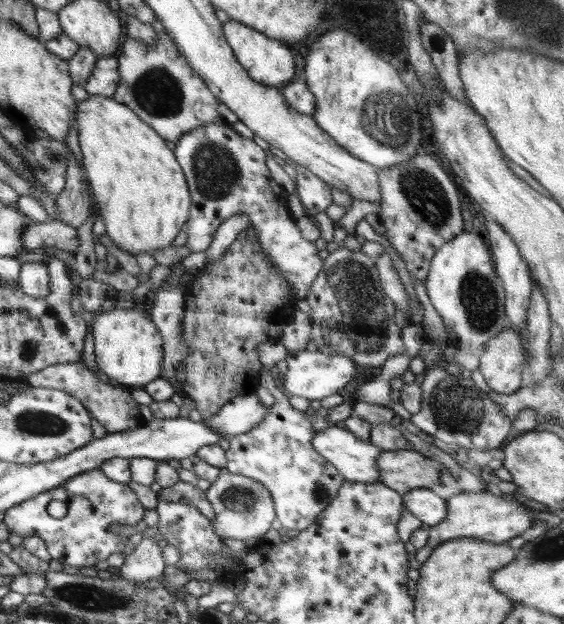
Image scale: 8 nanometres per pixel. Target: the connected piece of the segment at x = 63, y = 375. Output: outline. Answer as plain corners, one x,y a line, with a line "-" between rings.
82,361
46,367
28,376
25,382
30,387
58,389
76,397
89,410
92,419
96,419
105,428
105,434
129,431
146,425
139,408
140,405
132,398
130,389
111,385
102,376
98,377
90,371

